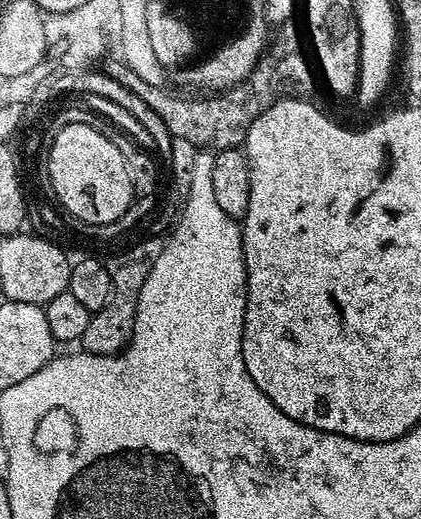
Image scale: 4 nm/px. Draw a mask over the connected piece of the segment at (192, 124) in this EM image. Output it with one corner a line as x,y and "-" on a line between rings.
286,22
278,26
276,30
277,37
272,38
271,44
266,48
263,55
260,56
259,62
256,64
256,71
252,72
250,77
241,83
234,85
232,88
225,89
214,95
206,96
207,99
201,101
197,99
185,99
177,95
169,93
165,85
154,85
142,79
139,74
135,73
131,66
122,58
109,59
103,64
103,70
106,75
113,78
113,81
120,82
125,89
132,90
133,93
140,97
145,105
149,106
151,112
157,113
157,117
165,122
165,127
169,129
172,138
181,138
191,144
194,148
203,149
211,148
217,151
232,150
242,146
246,142
249,125
262,113
269,104
275,102
276,99
287,97
293,94
307,95
313,87
313,77
308,61
303,55
301,41
298,38
299,33
294,26
294,22

